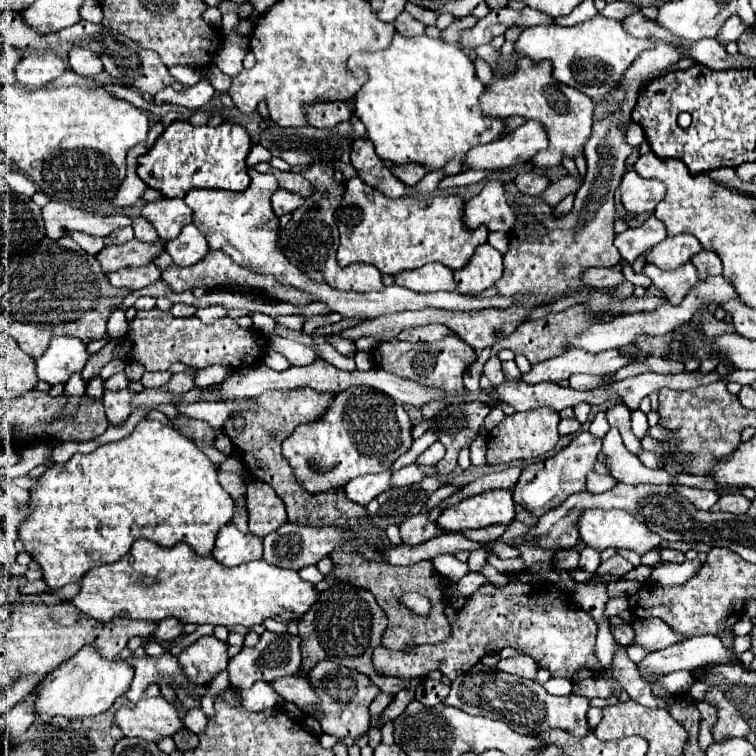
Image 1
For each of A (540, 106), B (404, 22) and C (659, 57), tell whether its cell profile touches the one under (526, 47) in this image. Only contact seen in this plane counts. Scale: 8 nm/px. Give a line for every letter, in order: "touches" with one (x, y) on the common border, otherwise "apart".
A: touches (552, 70)
B: apart
C: touches (635, 60)

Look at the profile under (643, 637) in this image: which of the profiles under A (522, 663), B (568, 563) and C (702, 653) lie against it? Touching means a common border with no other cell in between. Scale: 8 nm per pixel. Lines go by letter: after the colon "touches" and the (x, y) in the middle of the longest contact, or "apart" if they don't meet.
A: apart
B: apart
C: touches (666, 647)

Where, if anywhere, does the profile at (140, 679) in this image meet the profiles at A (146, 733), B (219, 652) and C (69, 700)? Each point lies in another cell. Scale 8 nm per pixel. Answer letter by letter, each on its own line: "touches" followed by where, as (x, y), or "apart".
A: touches (137, 700)
B: touches (187, 676)
C: touches (132, 677)

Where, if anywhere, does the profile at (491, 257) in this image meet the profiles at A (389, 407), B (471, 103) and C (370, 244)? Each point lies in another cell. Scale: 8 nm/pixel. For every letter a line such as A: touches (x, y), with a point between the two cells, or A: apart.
A: apart
B: apart
C: touches (472, 257)

